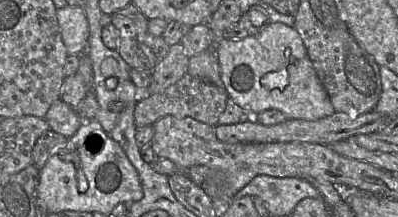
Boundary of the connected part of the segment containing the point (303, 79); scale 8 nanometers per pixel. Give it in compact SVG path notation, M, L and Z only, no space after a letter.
M270 23L261 32L243 39L225 39L216 45L221 86L243 109L259 114L276 109L288 119L316 121L336 111L294 27Z

